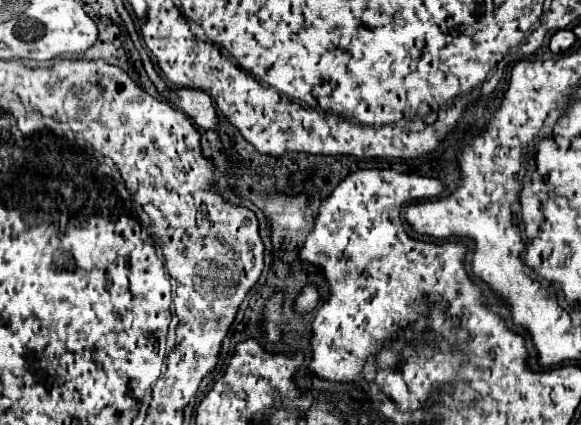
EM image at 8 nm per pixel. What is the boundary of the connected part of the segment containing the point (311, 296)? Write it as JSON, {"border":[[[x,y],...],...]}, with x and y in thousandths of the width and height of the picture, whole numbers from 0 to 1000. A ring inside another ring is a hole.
{"border":[[[528,673],[528,678],[522,678],[518,696],[511,701],[508,725],[511,725],[515,734],[535,734],[535,729],[546,720],[546,706],[549,706],[546,678],[542,678],[542,673]]]}

